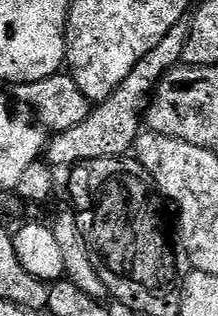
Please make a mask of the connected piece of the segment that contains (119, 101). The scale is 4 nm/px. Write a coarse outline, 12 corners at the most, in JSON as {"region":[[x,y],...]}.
{"region":[[181,22],[97,103],[46,144],[53,169],[127,157],[160,79],[184,59]]}

